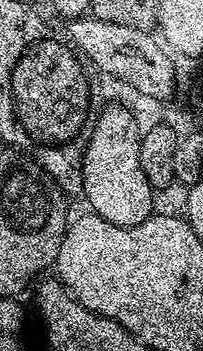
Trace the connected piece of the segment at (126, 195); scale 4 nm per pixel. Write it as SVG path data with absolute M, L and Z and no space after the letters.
M108 108L95 117L92 125L92 136L88 140L88 149L84 151L82 175L84 187L82 196L88 199L88 204L95 215L106 218L106 222L114 222L114 226L138 226L153 215L152 196L154 190L150 182L146 182L146 174L142 174L140 161L141 129L136 129L136 120L124 108Z

